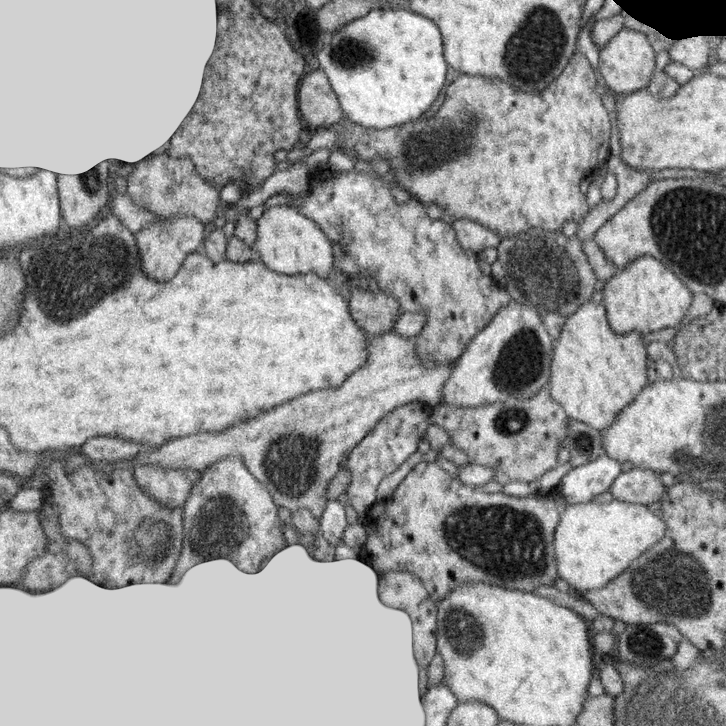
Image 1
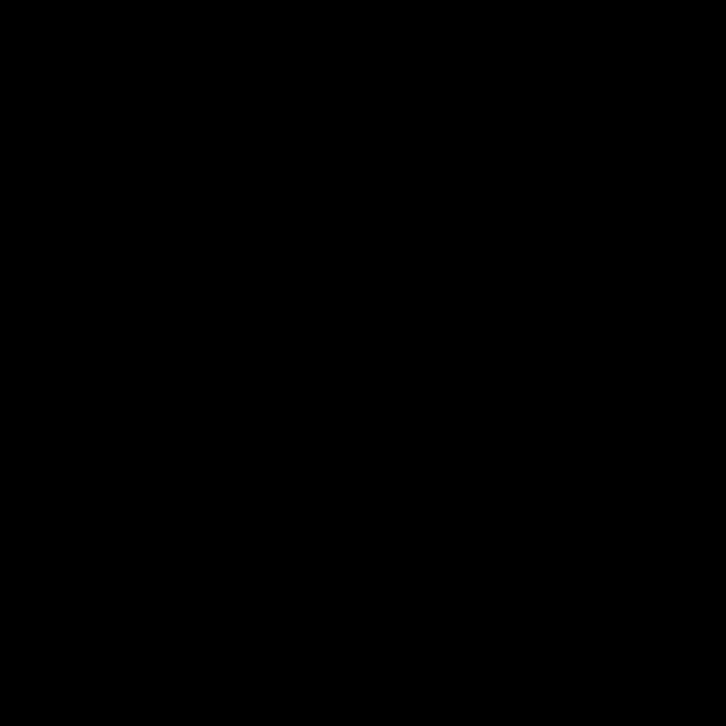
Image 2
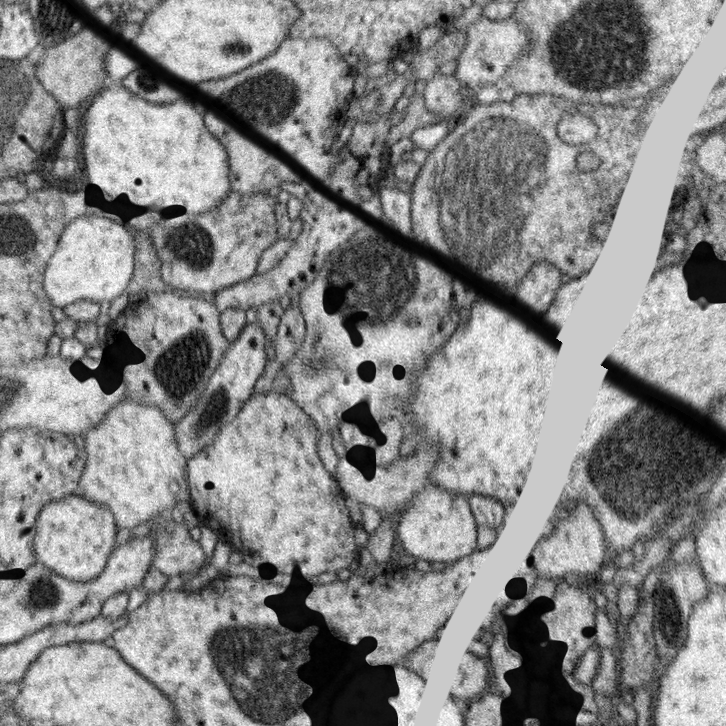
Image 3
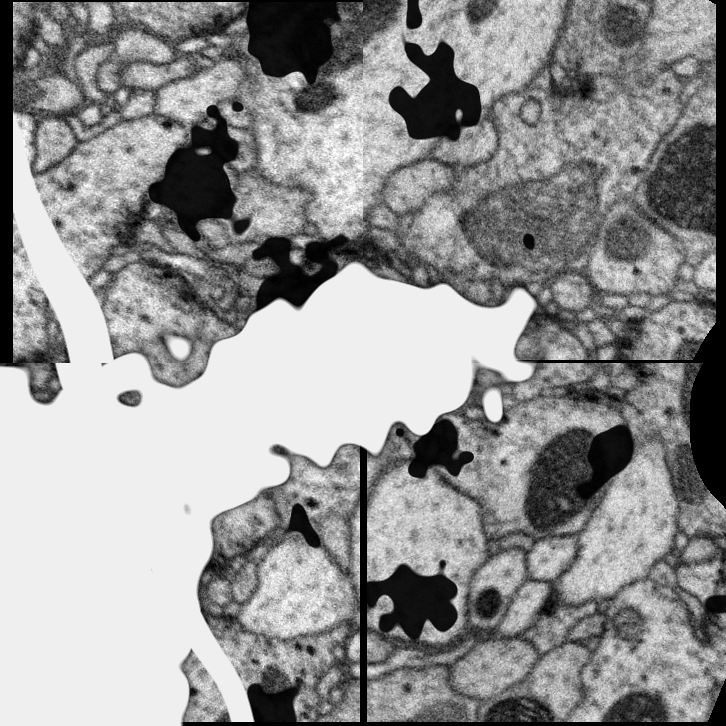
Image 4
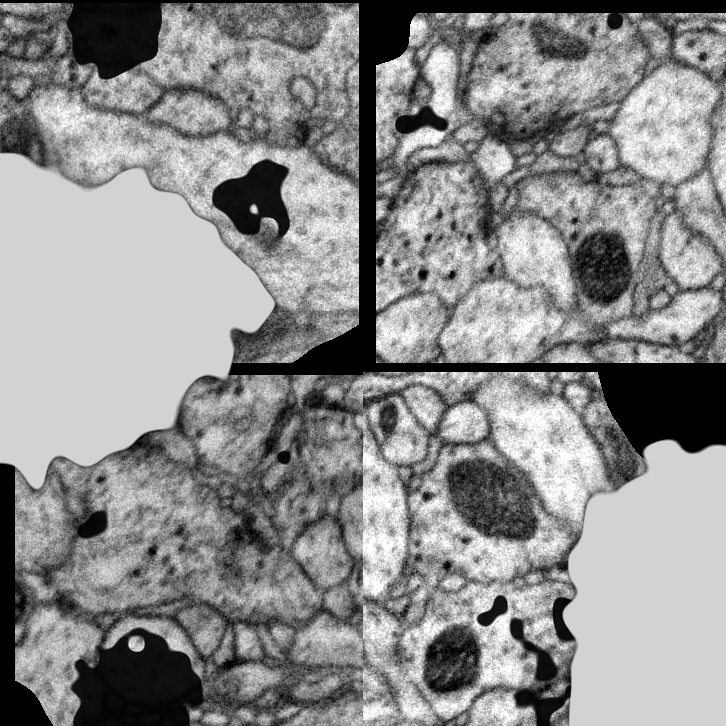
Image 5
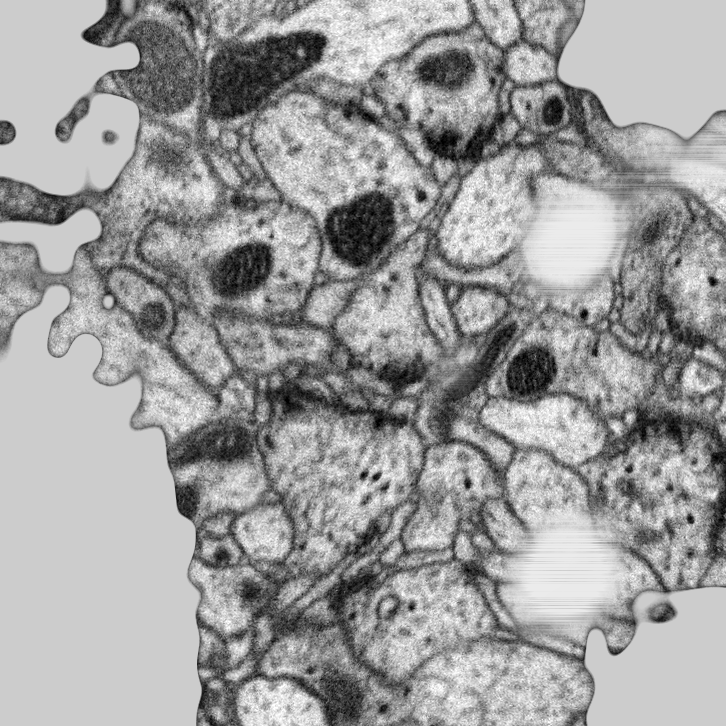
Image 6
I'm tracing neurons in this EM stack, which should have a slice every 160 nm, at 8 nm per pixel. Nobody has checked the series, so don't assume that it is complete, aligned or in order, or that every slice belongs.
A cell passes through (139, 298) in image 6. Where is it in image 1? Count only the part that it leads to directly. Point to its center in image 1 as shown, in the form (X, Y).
(101, 448)

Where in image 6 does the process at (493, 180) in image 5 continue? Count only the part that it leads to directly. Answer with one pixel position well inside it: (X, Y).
(696, 378)

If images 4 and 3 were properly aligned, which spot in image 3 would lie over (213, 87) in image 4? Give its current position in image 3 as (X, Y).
(573, 565)

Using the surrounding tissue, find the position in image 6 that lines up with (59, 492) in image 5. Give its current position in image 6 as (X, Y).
(510, 653)

